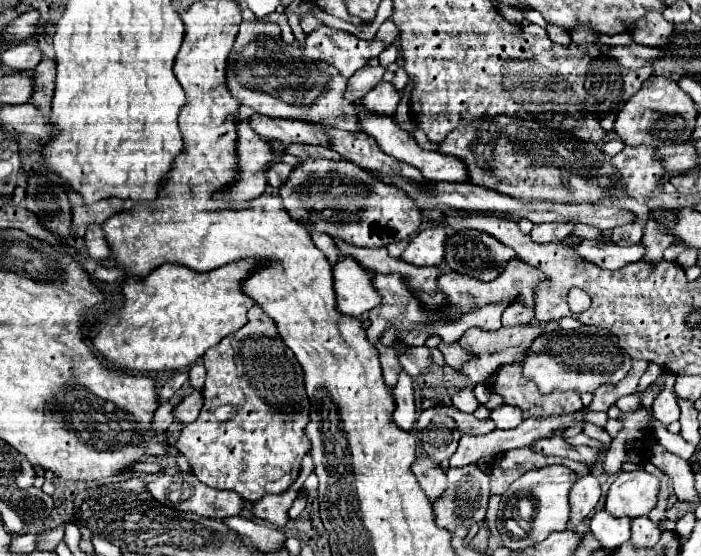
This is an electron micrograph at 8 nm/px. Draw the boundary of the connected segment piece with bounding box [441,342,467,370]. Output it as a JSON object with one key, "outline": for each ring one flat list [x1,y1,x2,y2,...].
{"outline":[[451,344,451,350,441,350,445,354,445,360,451,368,459,368,463,364,463,360,467,360,467,354,463,354,463,350,459,350,459,344]]}

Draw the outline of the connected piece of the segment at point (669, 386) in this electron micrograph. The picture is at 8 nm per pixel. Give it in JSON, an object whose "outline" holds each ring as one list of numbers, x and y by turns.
{"outline":[[668,374,665,377,665,384,663,390,655,396,653,400,653,414,659,422,663,424,671,424,679,418,679,402,677,402,677,396,673,392,673,387,676,382,676,376,674,374]]}

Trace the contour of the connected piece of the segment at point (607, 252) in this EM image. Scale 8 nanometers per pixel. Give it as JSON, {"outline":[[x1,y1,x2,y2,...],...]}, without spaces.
{"outline":[[583,240,583,242,575,244,573,250,583,260,593,262,595,266,607,268,607,270,617,270,617,268,623,268,631,262,639,262,643,258,641,244,623,248,623,246,611,244,607,240]]}

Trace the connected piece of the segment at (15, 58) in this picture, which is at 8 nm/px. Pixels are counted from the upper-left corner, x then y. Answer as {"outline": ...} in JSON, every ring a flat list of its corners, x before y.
{"outline":[[21,42,17,46,11,46,9,50,5,50,1,54,1,62,17,72,23,72,23,70,33,70,39,60,41,60,41,50,33,44,27,44,27,42]]}

